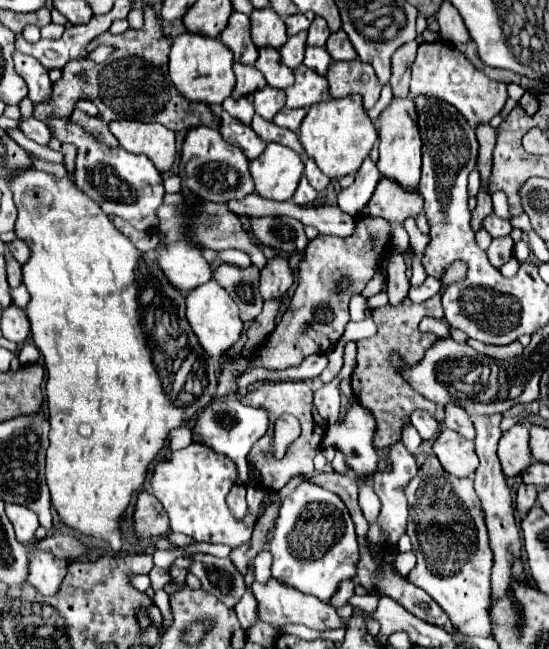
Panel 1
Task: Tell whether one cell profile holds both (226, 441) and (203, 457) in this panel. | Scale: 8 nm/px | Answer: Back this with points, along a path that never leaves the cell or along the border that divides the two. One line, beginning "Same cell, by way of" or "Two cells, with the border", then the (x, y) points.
Two cells, with the border (200, 443), (211, 447), (211, 450), (218, 451), (218, 453), (226, 454), (233, 462), (237, 463), (239, 478), (235, 485)

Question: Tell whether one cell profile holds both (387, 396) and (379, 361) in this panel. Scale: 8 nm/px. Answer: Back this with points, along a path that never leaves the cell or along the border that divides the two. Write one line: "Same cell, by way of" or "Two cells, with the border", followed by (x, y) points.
Same cell, by way of (385, 368)

